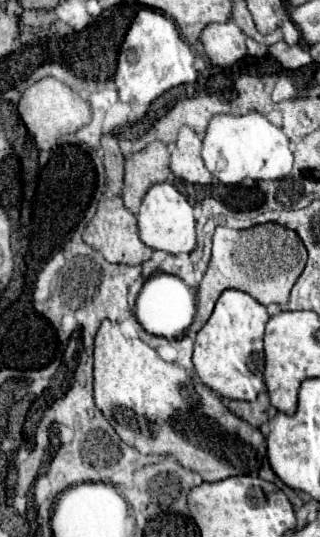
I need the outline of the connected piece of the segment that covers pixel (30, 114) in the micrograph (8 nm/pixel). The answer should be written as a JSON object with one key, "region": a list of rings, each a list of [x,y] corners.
{"region":[[[54,77],[40,79],[32,87],[28,87],[24,91],[22,99],[18,101],[18,113],[20,113],[22,121],[24,121],[24,125],[28,127],[30,135],[34,137],[36,147],[40,151],[48,151],[58,137],[68,135],[68,133],[76,133],[80,127],[84,127],[92,119],[88,101],[84,101],[66,83],[62,83],[62,81],[54,79]]]}

